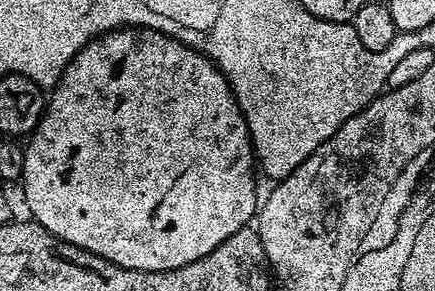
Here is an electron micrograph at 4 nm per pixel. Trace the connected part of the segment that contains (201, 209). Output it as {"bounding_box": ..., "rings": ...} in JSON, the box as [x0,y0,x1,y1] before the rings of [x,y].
{"bounding_box":[20,29,260,271],"rings":[[[113,29],[112,32],[89,41],[66,64],[66,69],[49,94],[46,108],[38,119],[37,127],[29,134],[24,148],[26,154],[20,188],[26,196],[26,205],[30,208],[29,216],[48,231],[52,231],[52,235],[84,251],[92,251],[92,255],[100,255],[120,267],[136,271],[168,271],[184,267],[208,255],[208,251],[220,247],[224,239],[236,235],[236,231],[247,228],[255,220],[256,210],[260,205],[260,193],[258,197],[258,189],[254,186],[254,146],[242,109],[234,97],[234,90],[226,81],[226,76],[203,53],[189,49],[184,43],[155,29]]]}

